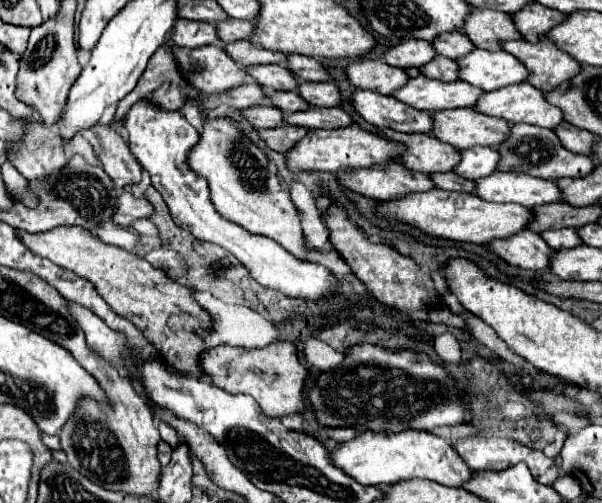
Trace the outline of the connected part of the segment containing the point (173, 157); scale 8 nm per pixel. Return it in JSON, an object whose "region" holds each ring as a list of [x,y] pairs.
{"region":[[[143,98],[129,108],[127,116],[123,118],[123,128],[129,132],[129,144],[133,156],[141,162],[143,168],[149,170],[151,184],[161,192],[173,220],[181,228],[191,232],[197,240],[217,244],[227,252],[231,252],[249,270],[249,274],[265,288],[273,288],[289,298],[303,298],[309,302],[317,302],[335,294],[339,282],[325,266],[315,262],[303,262],[293,254],[289,254],[275,240],[251,234],[241,226],[225,220],[221,214],[217,214],[217,210],[209,200],[207,180],[199,178],[187,166],[187,154],[191,146],[199,140],[199,132],[185,120],[181,112],[163,110],[149,98]]]}

